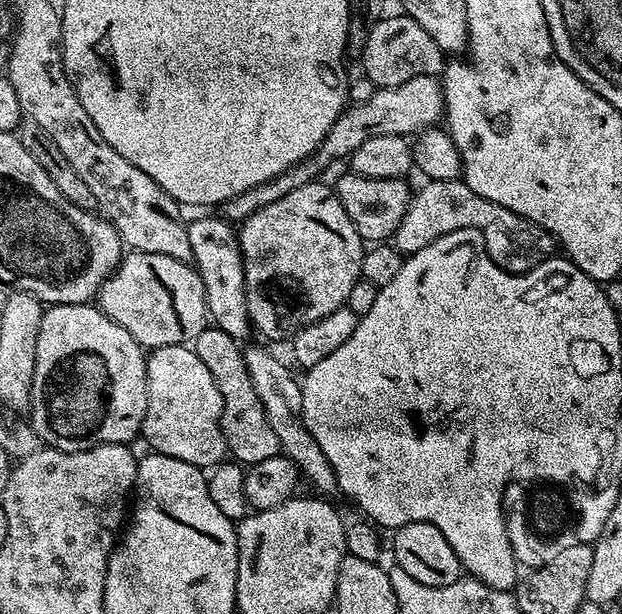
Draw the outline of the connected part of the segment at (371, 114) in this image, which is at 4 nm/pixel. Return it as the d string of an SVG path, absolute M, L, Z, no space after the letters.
M420 75L404 81L402 85L396 85L394 88L379 87L368 101L347 106L332 125L332 129L328 129L324 141L309 159L294 167L289 167L275 179L269 179L267 183L256 185L252 189L240 193L236 198L229 199L224 204L225 218L230 221L247 219L252 213L256 213L256 209L264 209L264 205L268 205L272 201L280 201L280 197L284 197L284 193L292 193L292 189L300 189L300 185L315 182L321 176L318 174L329 163L334 163L337 159L345 160L353 151L360 149L360 145L364 145L364 141L368 141L368 137L384 137L385 135L414 137L418 132L435 126L443 115L442 88L435 76Z

